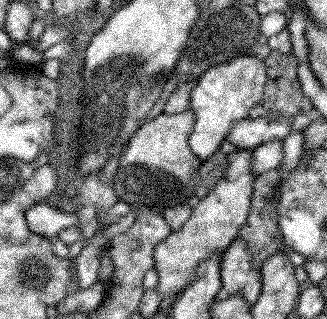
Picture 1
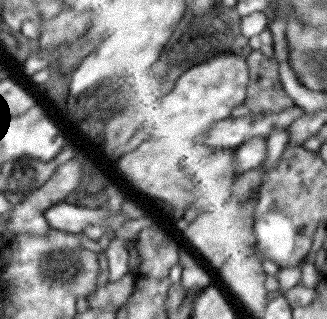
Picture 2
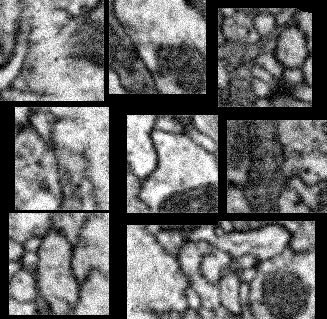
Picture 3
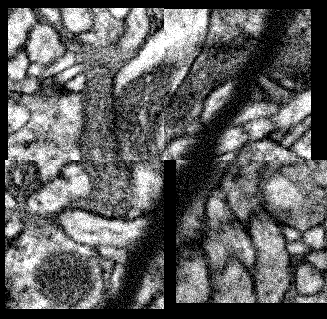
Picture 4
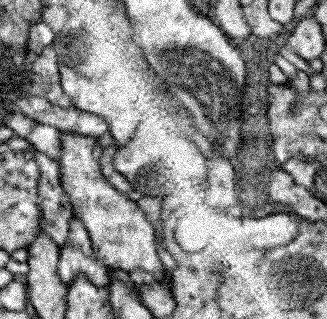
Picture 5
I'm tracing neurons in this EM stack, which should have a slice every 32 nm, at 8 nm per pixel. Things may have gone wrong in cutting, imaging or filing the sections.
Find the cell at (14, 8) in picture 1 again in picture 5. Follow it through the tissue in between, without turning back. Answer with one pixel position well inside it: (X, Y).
(306, 42)

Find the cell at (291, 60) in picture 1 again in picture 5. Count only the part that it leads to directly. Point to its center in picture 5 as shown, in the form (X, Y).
(45, 82)

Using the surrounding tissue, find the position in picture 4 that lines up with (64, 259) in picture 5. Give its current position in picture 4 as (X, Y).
(245, 237)

